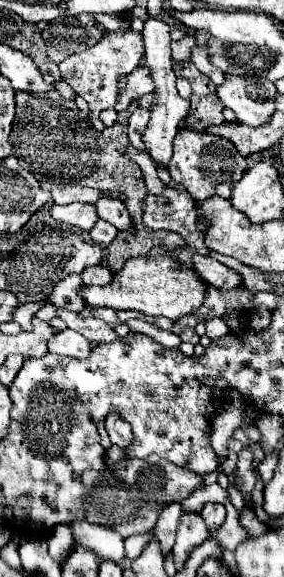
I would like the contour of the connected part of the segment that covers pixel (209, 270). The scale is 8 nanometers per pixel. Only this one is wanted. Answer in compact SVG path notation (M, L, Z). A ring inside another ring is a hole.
M193 254L193 268L207 284L217 286L223 292L225 290L237 290L237 286L241 284L241 276L215 258Z

